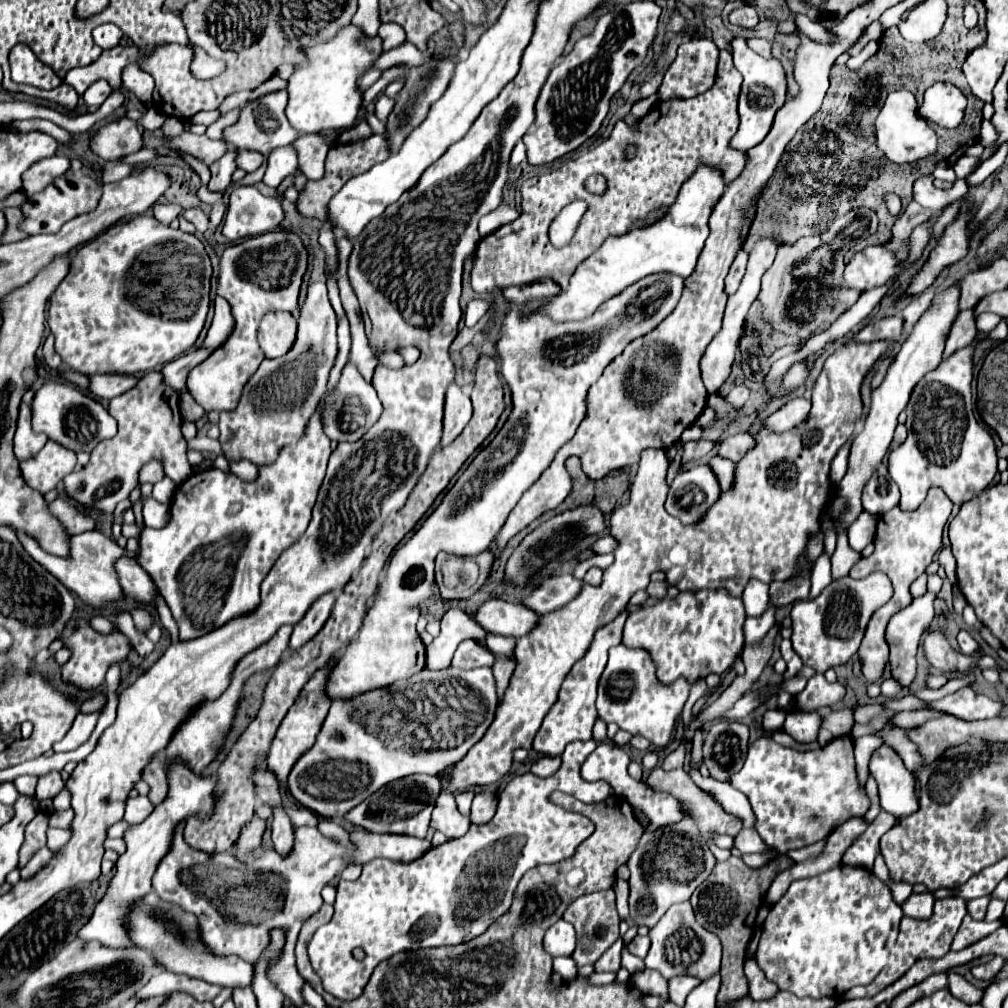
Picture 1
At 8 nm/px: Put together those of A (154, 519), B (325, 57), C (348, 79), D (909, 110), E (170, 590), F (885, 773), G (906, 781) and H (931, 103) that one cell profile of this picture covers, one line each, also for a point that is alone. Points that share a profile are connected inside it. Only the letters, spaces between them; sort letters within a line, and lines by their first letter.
A
B C
D
E
F G
H

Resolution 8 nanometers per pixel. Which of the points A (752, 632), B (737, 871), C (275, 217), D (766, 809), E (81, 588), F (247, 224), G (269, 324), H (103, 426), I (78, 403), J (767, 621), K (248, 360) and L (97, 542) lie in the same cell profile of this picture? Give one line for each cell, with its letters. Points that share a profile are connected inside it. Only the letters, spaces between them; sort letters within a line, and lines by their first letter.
A J
B
C F
D
E L
G
H I
K

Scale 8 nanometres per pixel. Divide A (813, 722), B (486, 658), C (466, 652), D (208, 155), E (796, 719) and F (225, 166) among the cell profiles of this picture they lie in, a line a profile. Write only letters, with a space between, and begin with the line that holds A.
A E
B C
D
F

